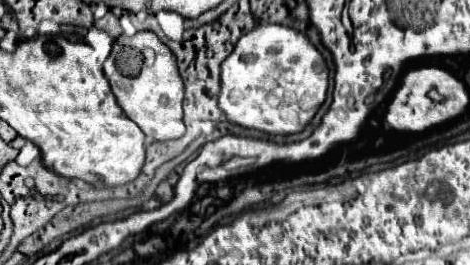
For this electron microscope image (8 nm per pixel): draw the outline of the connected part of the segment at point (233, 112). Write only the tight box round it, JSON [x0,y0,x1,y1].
[219,24,329,134]

